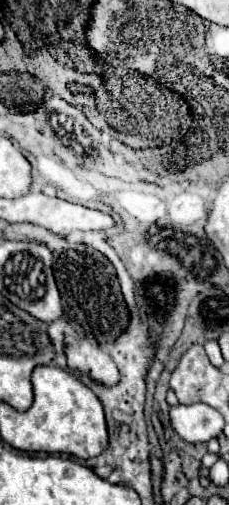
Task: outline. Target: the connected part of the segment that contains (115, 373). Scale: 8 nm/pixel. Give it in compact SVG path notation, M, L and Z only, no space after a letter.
M65 335L65 353L69 369L75 373L85 373L93 381L113 387L119 383L119 369L111 361L111 357L101 351L97 345L89 343L77 335Z

